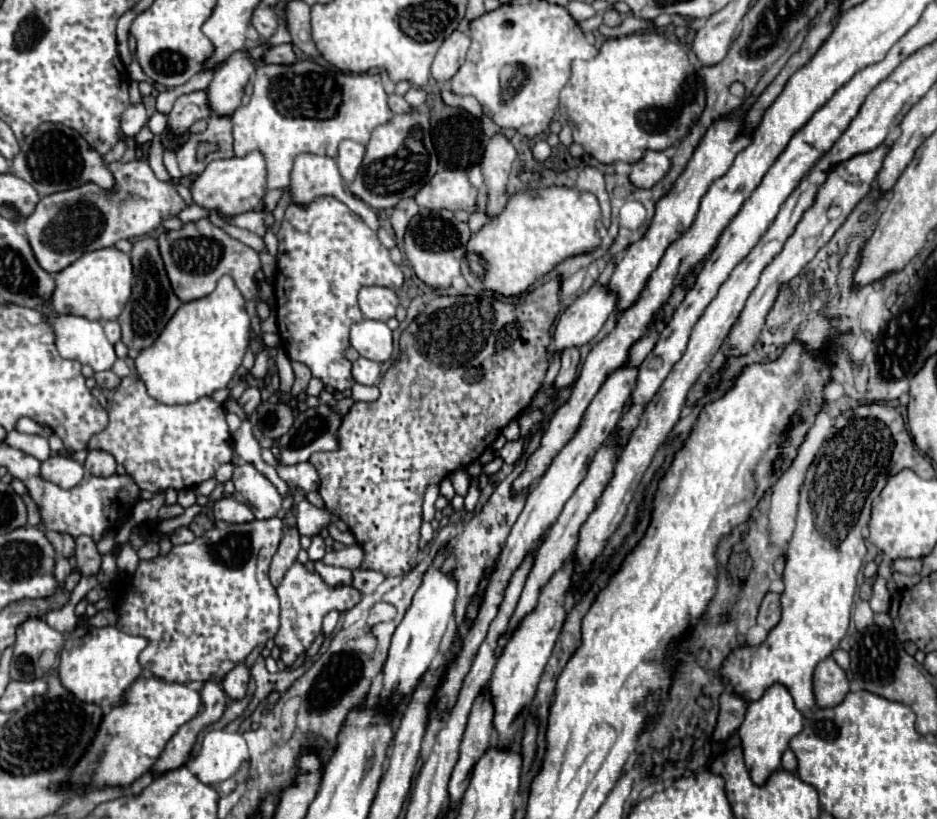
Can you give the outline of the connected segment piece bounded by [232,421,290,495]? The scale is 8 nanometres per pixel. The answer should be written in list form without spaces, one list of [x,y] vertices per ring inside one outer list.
[[[244,421],[242,427],[240,427],[232,437],[234,437],[234,443],[236,443],[236,453],[238,453],[238,457],[240,457],[242,461],[254,465],[262,475],[266,475],[266,477],[276,485],[276,489],[278,489],[282,495],[286,495],[286,493],[290,491],[290,487],[278,477],[276,469],[262,459],[262,455],[260,455],[262,449],[260,449],[258,439],[256,439],[254,433],[252,433],[250,421]]]

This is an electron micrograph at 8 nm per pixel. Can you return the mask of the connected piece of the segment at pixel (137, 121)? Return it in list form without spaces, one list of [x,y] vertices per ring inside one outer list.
[[[140,103],[140,105],[130,105],[130,107],[124,111],[124,115],[122,115],[122,125],[120,125],[120,129],[122,129],[122,133],[124,133],[126,137],[134,137],[134,135],[138,135],[138,131],[146,125],[146,121],[148,121],[148,115],[146,115],[144,105],[142,105],[142,103]]]

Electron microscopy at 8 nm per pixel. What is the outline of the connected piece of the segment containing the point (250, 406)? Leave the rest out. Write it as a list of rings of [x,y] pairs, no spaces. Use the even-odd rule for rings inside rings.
[[[248,387],[248,389],[242,393],[242,397],[240,397],[240,405],[242,405],[242,409],[246,411],[246,415],[254,413],[256,407],[260,405],[260,391],[258,391],[258,387]]]

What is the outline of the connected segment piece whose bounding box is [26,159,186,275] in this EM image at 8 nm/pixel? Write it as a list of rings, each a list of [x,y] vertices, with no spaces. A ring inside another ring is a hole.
[[[132,161],[132,163],[110,163],[108,165],[112,175],[118,181],[118,191],[116,193],[106,193],[104,189],[68,189],[68,191],[58,191],[42,199],[44,207],[36,207],[34,213],[26,219],[26,237],[34,249],[34,255],[40,263],[42,269],[46,269],[50,275],[60,273],[66,269],[70,263],[74,263],[78,257],[82,257],[88,251],[104,249],[104,247],[114,247],[120,239],[132,239],[132,237],[142,237],[148,235],[156,229],[162,229],[162,221],[176,217],[184,207],[184,199],[178,195],[176,187],[172,181],[160,181],[154,171],[150,169],[148,161]]]

